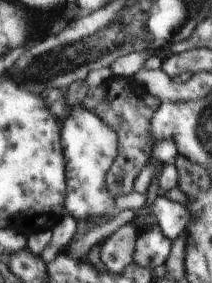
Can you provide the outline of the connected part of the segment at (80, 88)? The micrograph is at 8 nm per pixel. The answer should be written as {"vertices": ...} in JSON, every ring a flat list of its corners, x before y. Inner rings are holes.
{"vertices":[[110,75,100,85,90,86,86,84,86,80,73,82,63,90,63,97,66,100,66,108,63,108,63,117,58,119,60,128,64,126,64,119,70,116,70,110,74,106,97,114,102,122,114,128,114,132,118,134,118,150,110,170,106,173,104,184,108,194,115,199,134,192,134,182,143,175,144,168,150,161,151,147,155,143,150,132,150,122,162,102,146,91,138,79,116,75]]}

